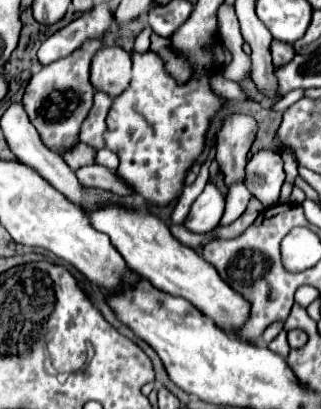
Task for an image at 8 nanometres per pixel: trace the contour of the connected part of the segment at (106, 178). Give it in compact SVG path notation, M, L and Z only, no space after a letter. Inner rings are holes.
M103 165L79 167L75 175L77 175L79 183L83 183L85 187L101 187L101 189L113 191L117 195L133 195L131 189L121 179L117 179L117 175L111 169L107 169Z

